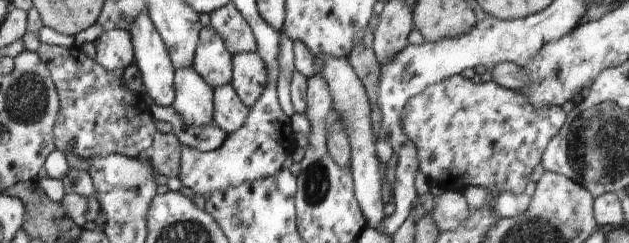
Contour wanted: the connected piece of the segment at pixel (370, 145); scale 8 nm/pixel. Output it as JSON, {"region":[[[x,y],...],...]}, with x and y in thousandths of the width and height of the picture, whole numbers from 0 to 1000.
{"region":[[[521,235],[509,243],[509,305],[518,325],[531,412],[528,440],[542,457],[547,473],[550,551],[555,564],[560,642],[556,646],[556,708],[563,733],[563,798],[569,815],[571,852],[582,889],[582,934],[603,934],[609,897],[610,840],[607,831],[607,737],[604,708],[606,663],[598,626],[598,572],[590,535],[588,465],[590,428],[582,366],[574,342],[572,317],[561,292],[558,263],[548,239]]]}

